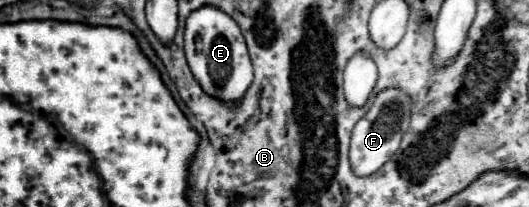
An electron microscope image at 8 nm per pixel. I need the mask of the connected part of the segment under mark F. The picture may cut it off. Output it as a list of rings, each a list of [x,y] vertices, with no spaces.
[[[385,88],[385,90],[377,92],[373,106],[353,128],[349,158],[351,158],[351,168],[355,174],[359,174],[359,176],[373,174],[391,158],[391,154],[395,154],[405,130],[409,128],[411,104],[413,104],[411,96],[401,88]]]

